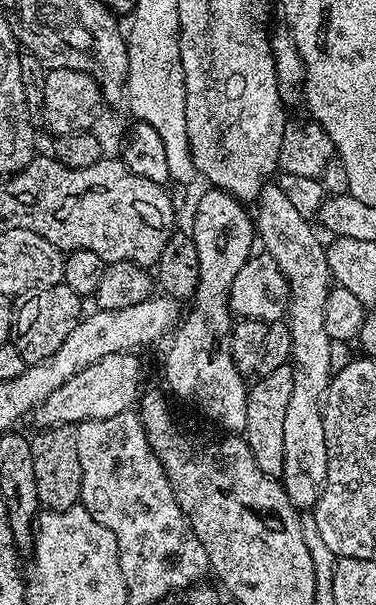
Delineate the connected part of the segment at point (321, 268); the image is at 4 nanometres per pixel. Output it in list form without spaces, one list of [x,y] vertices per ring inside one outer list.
[[[276,183],[266,184],[265,191],[259,197],[261,213],[255,216],[255,232],[265,243],[264,251],[275,258],[277,265],[285,271],[285,277],[289,279],[289,295],[291,303],[287,308],[287,323],[289,333],[293,338],[293,355],[291,367],[295,378],[295,387],[291,392],[291,402],[287,405],[286,425],[283,428],[283,444],[285,458],[283,460],[283,474],[280,479],[285,485],[285,493],[289,495],[298,510],[309,510],[316,505],[321,498],[321,491],[325,489],[325,483],[329,477],[329,434],[325,428],[325,402],[329,394],[329,384],[335,375],[335,361],[333,348],[335,341],[327,334],[327,300],[331,291],[331,277],[327,266],[326,245],[321,244],[317,237],[318,229],[312,228],[310,217],[299,214],[295,210],[284,187],[275,186]]]

